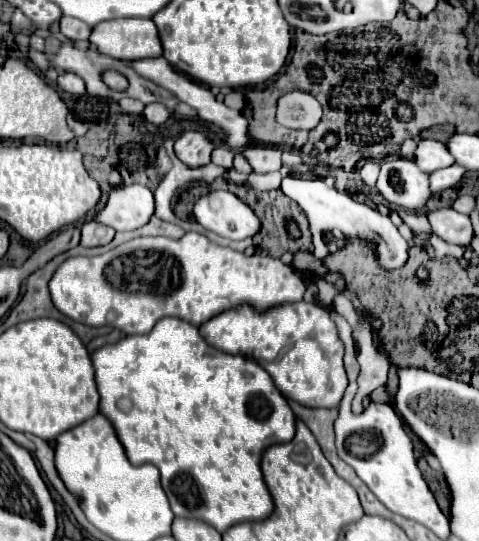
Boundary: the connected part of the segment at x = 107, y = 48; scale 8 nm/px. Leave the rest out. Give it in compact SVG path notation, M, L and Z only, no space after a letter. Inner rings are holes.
M112 19L98 23L92 29L90 43L100 53L126 63L162 55L162 43L152 19Z

